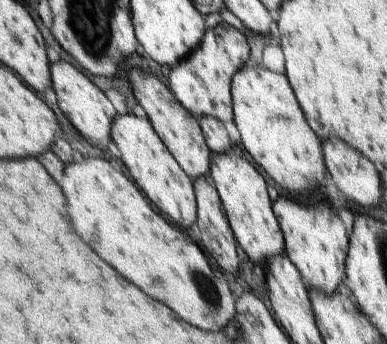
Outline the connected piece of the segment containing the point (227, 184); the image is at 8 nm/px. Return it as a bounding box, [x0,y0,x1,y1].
[210,147,286,272]

